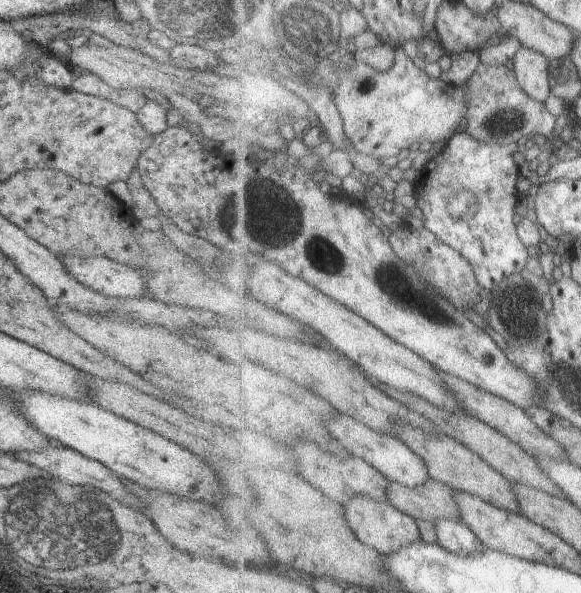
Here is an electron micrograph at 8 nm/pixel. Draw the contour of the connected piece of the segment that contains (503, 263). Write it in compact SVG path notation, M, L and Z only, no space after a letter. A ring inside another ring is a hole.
M466 132L458 133L447 142L446 147L436 157L423 167L422 176L418 178L414 186L415 196L419 200L418 204L421 210L427 216L430 230L454 246L458 252L462 252L474 264L478 280L488 288L489 292L498 288L508 276L524 272L528 269L528 262L532 260L528 245L520 236L520 226L516 224L518 204L524 197L518 190L522 168L516 162L516 152L525 152L523 143L506 144L506 146L486 144ZM462 192L472 192L480 204L480 210L474 218L456 218L450 212L450 204Z

